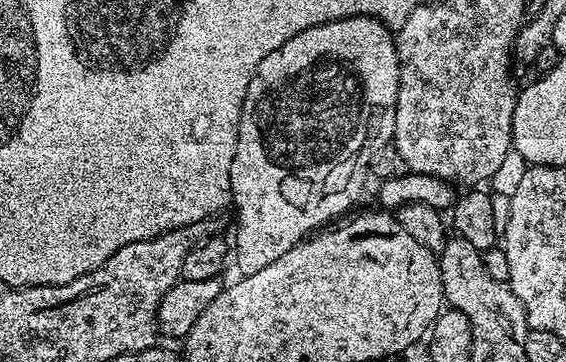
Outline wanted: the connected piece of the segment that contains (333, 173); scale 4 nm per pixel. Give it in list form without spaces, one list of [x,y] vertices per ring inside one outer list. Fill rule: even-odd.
[[[346,16],[343,20],[307,28],[294,34],[294,38],[282,42],[282,46],[270,50],[270,54],[266,54],[266,58],[262,58],[262,62],[258,62],[256,72],[250,78],[250,86],[246,90],[238,126],[238,142],[234,150],[234,162],[230,162],[231,203],[234,208],[236,204],[236,216],[240,219],[240,229],[236,232],[236,252],[234,248],[234,260],[236,256],[240,276],[258,274],[258,270],[270,266],[270,262],[276,261],[277,258],[282,258],[282,254],[286,254],[286,250],[290,250],[317,230],[331,225],[337,218],[343,217],[345,215],[343,212],[359,198],[360,191],[364,188],[364,179],[368,176],[368,163],[372,160],[372,147],[379,140],[386,140],[386,142],[392,140],[399,81],[400,63],[396,53],[393,29],[386,27],[375,16]]]

